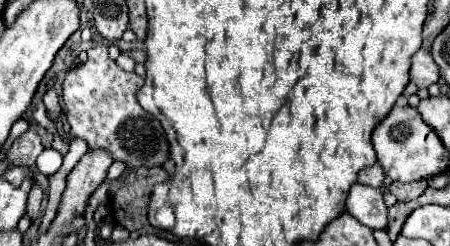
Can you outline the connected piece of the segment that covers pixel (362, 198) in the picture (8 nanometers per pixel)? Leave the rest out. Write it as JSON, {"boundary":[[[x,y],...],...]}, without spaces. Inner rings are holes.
{"boundary":[[[355,183],[349,189],[345,207],[357,221],[367,225],[369,229],[387,227],[387,207],[383,203],[383,193],[377,187]]]}

